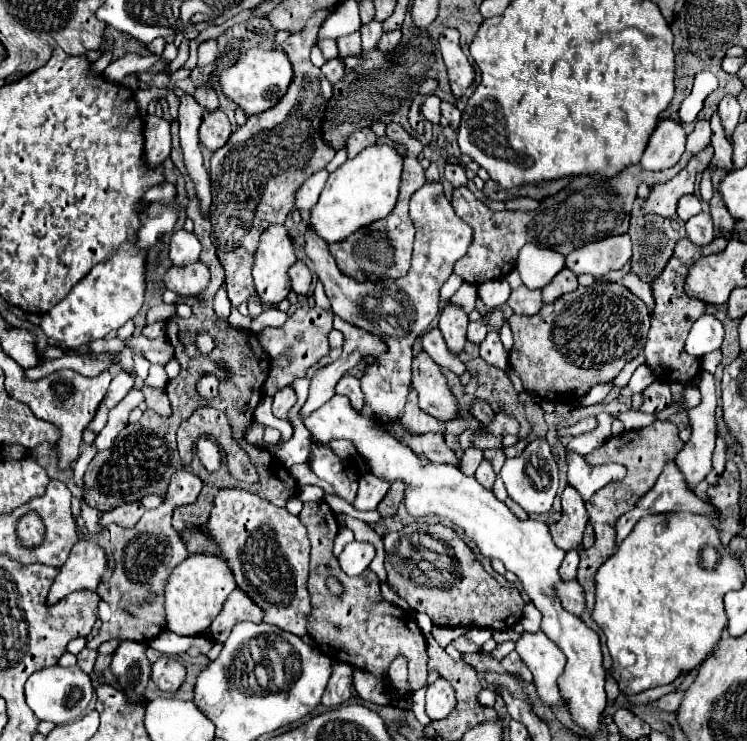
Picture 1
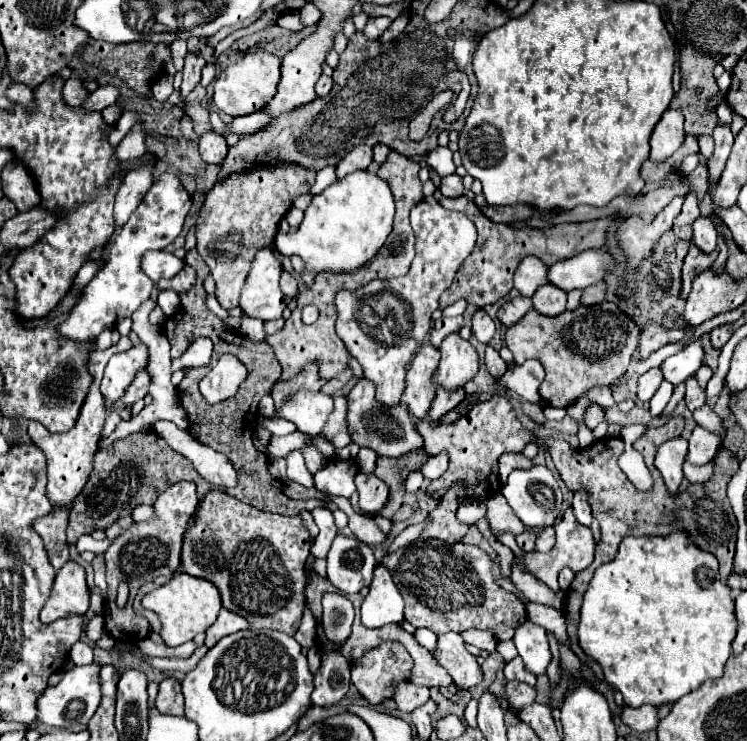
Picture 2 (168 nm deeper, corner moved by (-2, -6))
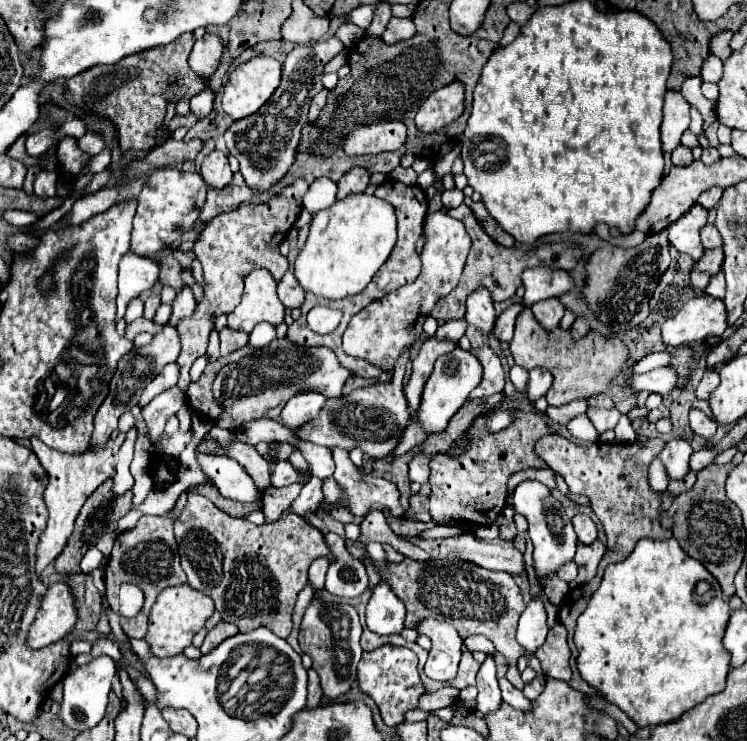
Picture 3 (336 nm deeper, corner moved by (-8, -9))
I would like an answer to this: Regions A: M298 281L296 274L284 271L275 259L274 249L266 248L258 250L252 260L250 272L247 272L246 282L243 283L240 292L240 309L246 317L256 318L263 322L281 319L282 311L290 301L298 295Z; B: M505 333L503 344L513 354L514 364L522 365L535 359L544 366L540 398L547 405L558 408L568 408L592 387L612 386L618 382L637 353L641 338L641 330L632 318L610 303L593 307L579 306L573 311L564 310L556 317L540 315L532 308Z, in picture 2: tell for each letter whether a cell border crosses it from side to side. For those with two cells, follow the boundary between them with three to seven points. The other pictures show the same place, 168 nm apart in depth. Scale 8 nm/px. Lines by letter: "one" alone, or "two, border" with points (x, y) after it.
A: two, border (283, 270), (279, 276), (278, 286), (286, 301)
B: one

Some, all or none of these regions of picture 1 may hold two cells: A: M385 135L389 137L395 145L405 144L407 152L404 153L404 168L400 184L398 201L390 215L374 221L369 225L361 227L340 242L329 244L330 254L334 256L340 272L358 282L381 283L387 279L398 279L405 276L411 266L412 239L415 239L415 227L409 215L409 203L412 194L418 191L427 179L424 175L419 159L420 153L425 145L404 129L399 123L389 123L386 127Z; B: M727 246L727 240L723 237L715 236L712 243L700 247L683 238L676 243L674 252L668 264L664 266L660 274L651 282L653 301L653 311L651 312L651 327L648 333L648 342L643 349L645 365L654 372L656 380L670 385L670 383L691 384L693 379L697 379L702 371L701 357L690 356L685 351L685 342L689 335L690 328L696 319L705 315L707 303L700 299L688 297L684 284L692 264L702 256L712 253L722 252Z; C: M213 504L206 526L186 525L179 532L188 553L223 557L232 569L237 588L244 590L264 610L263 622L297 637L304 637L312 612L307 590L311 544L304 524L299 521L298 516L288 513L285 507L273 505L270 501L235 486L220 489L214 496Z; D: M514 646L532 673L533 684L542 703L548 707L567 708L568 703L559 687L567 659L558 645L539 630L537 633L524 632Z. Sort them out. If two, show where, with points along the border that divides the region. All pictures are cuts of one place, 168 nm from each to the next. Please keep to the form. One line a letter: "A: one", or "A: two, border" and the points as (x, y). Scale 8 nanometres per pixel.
A: one
B: one
C: two, border (205, 526), (204, 528), (221, 548), (221, 556)
D: one

